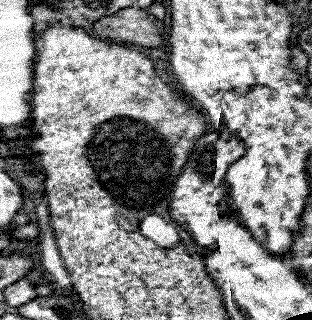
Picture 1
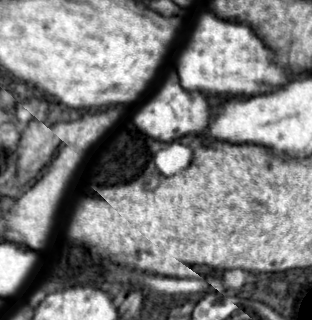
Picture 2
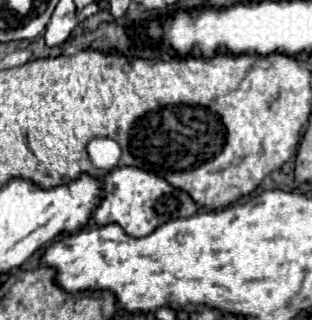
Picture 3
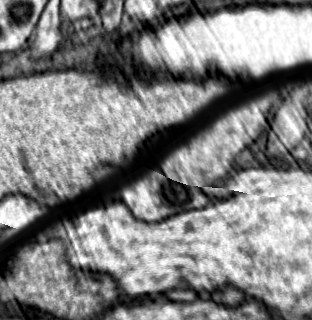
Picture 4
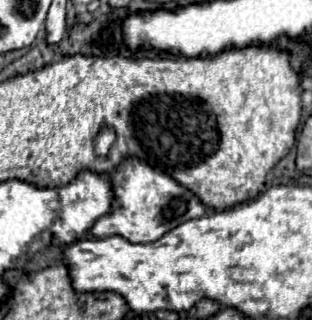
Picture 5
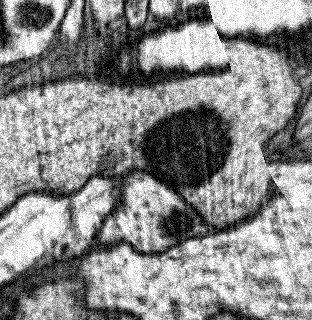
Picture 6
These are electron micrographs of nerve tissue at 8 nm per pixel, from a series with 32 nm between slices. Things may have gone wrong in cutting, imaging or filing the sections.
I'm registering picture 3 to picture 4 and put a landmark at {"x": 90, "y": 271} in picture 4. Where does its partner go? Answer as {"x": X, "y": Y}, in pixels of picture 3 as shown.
{"x": 90, "y": 289}

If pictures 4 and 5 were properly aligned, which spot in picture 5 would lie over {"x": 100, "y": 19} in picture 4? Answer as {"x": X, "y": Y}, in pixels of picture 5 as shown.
{"x": 107, "y": 0}

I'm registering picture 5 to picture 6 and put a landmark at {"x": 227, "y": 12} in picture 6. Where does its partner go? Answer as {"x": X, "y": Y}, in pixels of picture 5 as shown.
{"x": 241, "y": 20}

